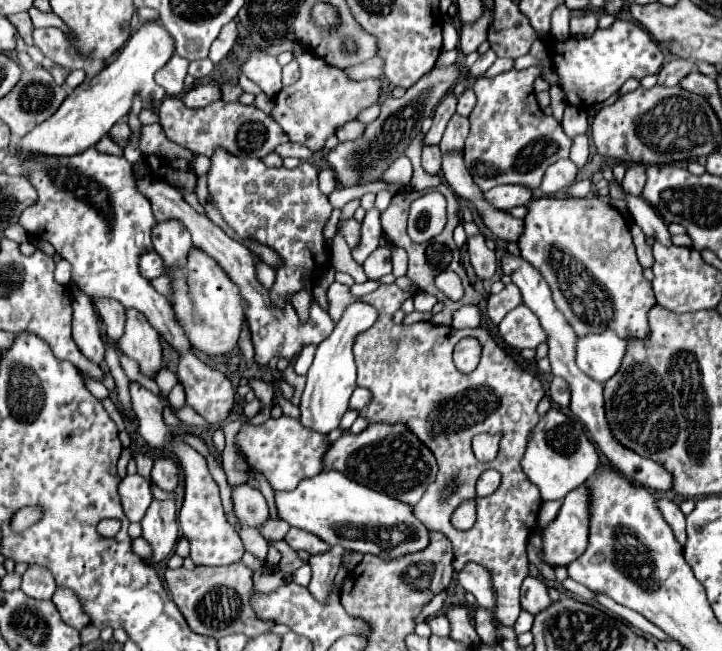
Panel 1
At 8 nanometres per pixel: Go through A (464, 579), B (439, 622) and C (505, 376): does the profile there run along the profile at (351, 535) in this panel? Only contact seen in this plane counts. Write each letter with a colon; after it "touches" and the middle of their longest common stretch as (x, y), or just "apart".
A: apart
B: apart
C: touches (419, 519)

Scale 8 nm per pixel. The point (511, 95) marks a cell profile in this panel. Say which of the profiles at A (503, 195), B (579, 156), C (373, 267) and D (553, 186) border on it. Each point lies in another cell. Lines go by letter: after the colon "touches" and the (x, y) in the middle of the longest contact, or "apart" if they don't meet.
A: touches (509, 184)
B: touches (570, 148)
C: apart
D: touches (547, 169)

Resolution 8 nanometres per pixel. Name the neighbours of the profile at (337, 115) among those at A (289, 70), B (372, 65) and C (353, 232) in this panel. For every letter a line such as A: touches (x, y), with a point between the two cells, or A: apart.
A: touches (297, 77)
B: touches (360, 80)
C: apart

